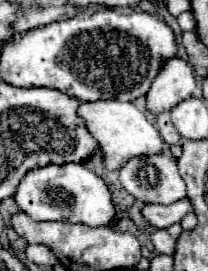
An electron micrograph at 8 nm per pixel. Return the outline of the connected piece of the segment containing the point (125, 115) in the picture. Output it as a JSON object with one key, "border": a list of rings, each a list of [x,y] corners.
{"border":[[[96,100],[96,102],[82,102],[78,106],[78,116],[86,122],[88,132],[98,142],[106,170],[120,170],[124,162],[136,156],[152,156],[162,150],[162,138],[152,122],[140,112],[132,102],[120,100]]]}

